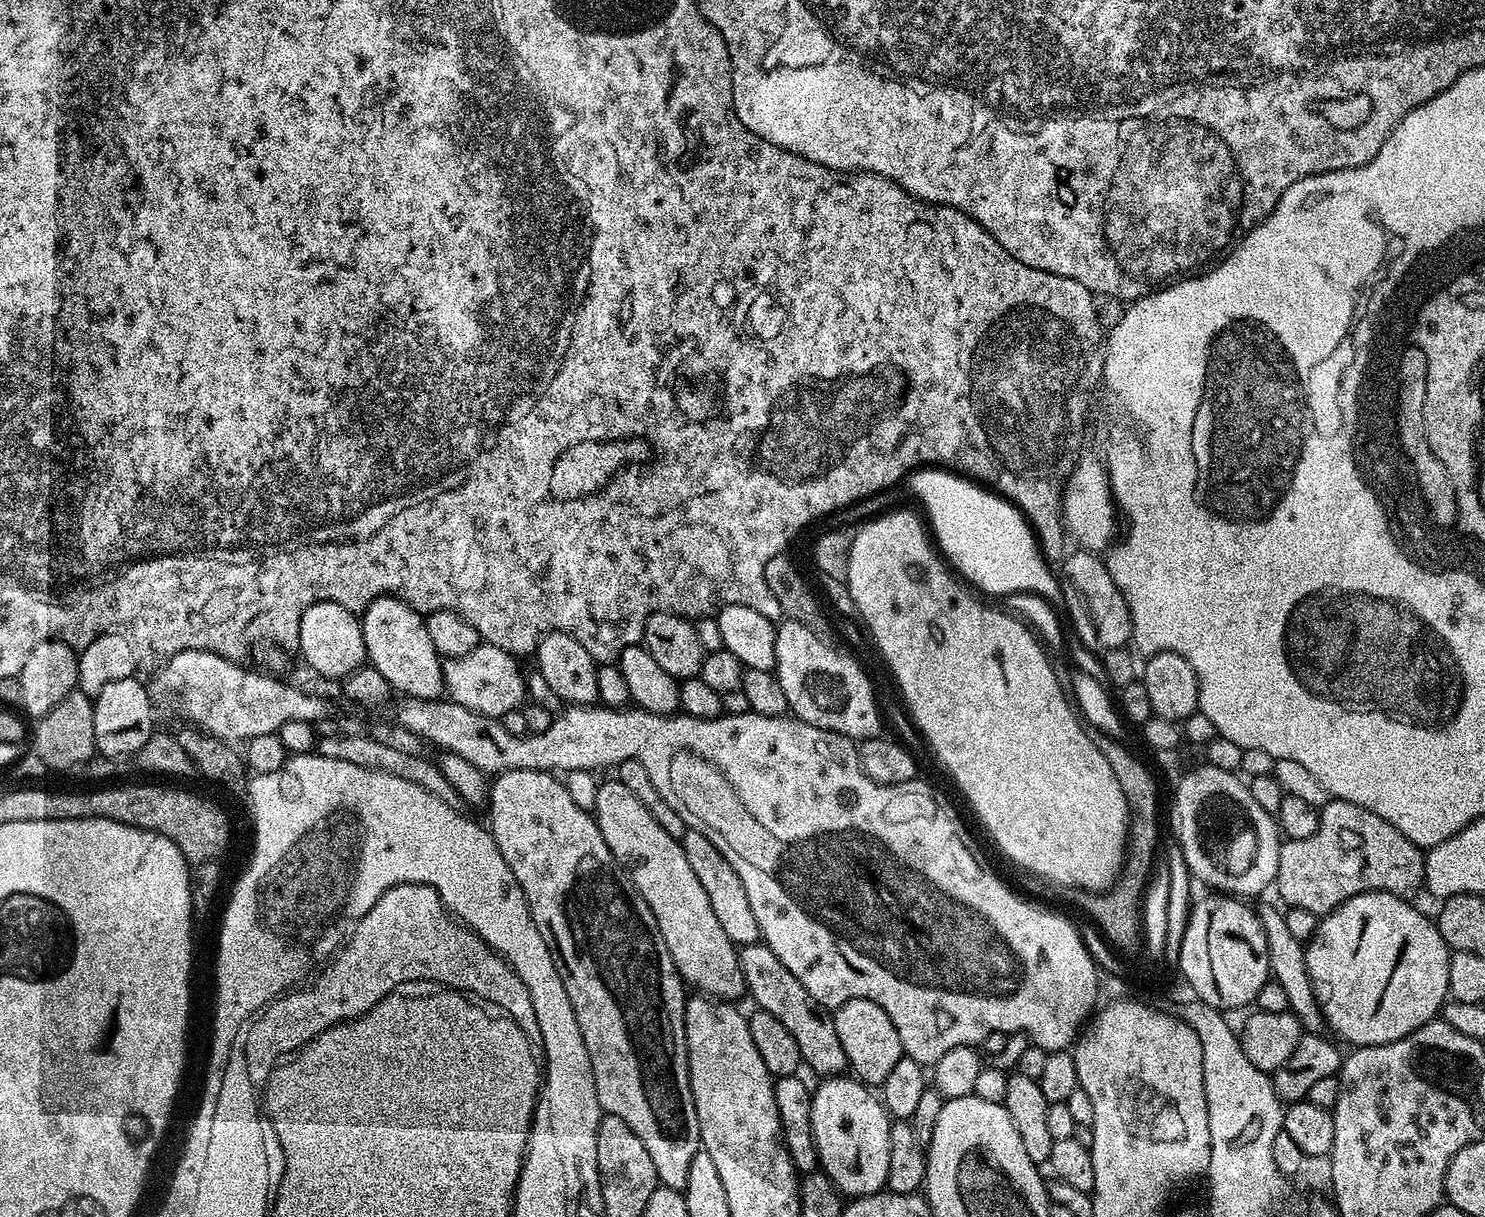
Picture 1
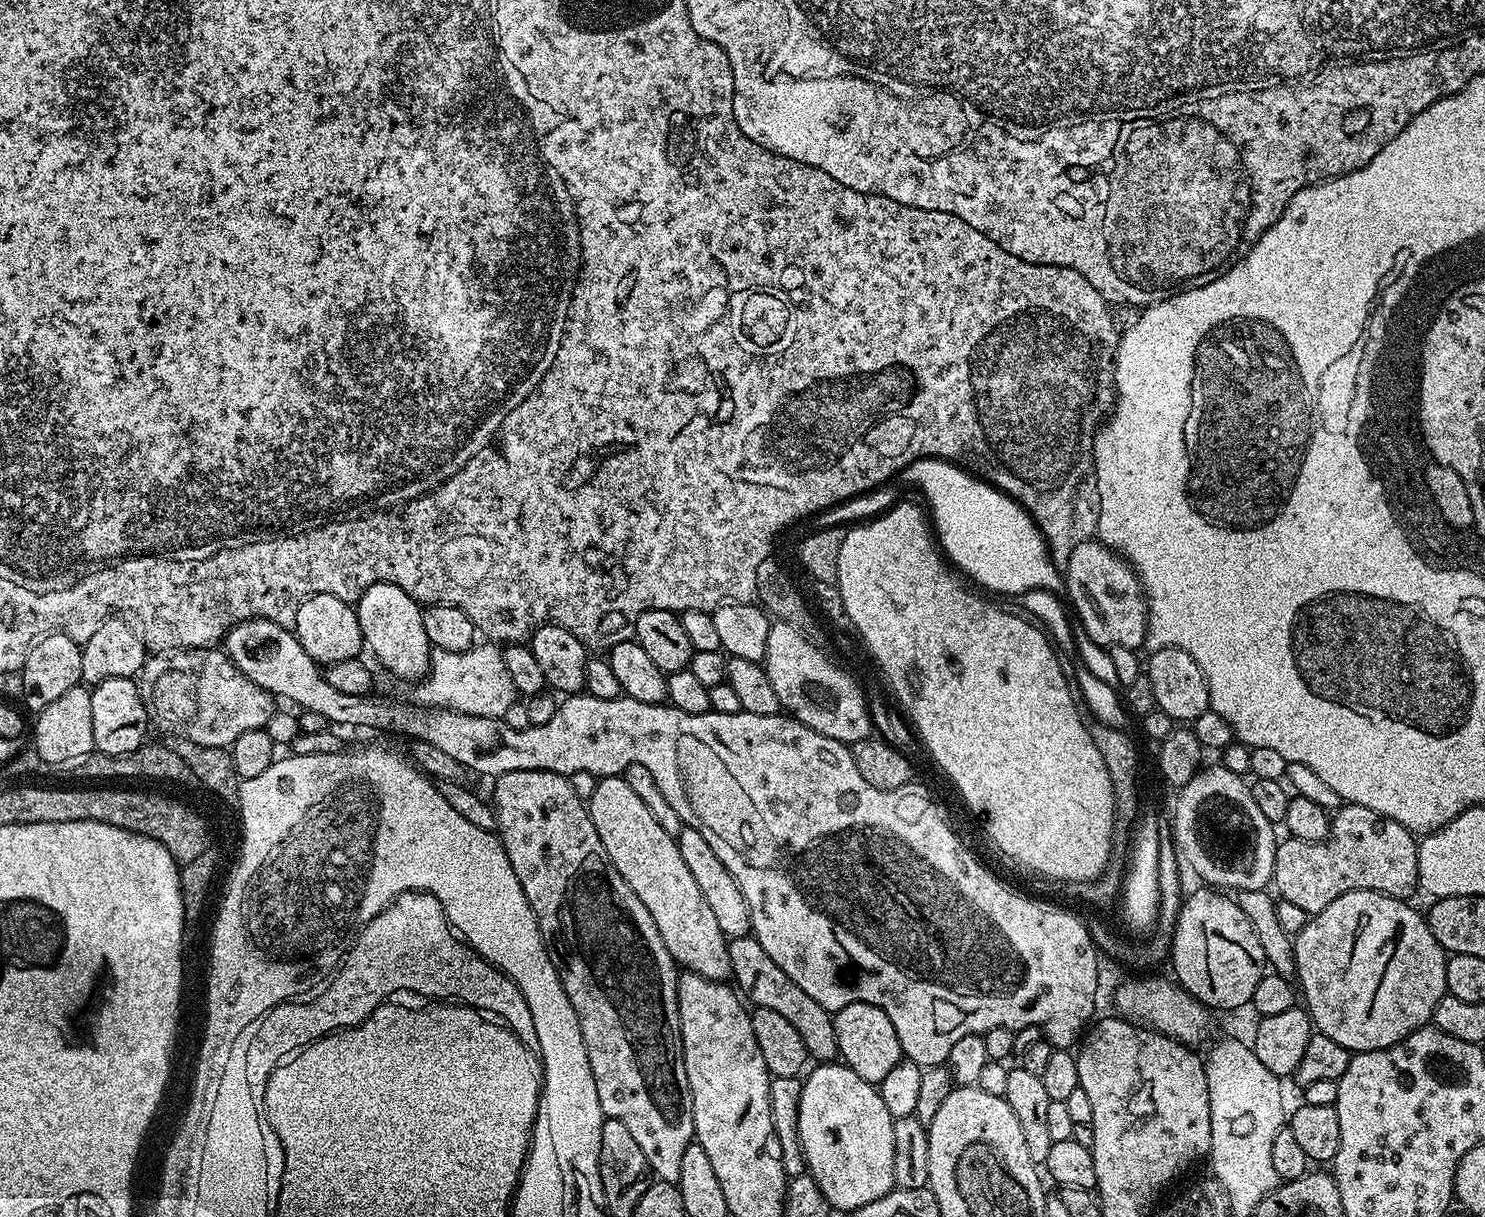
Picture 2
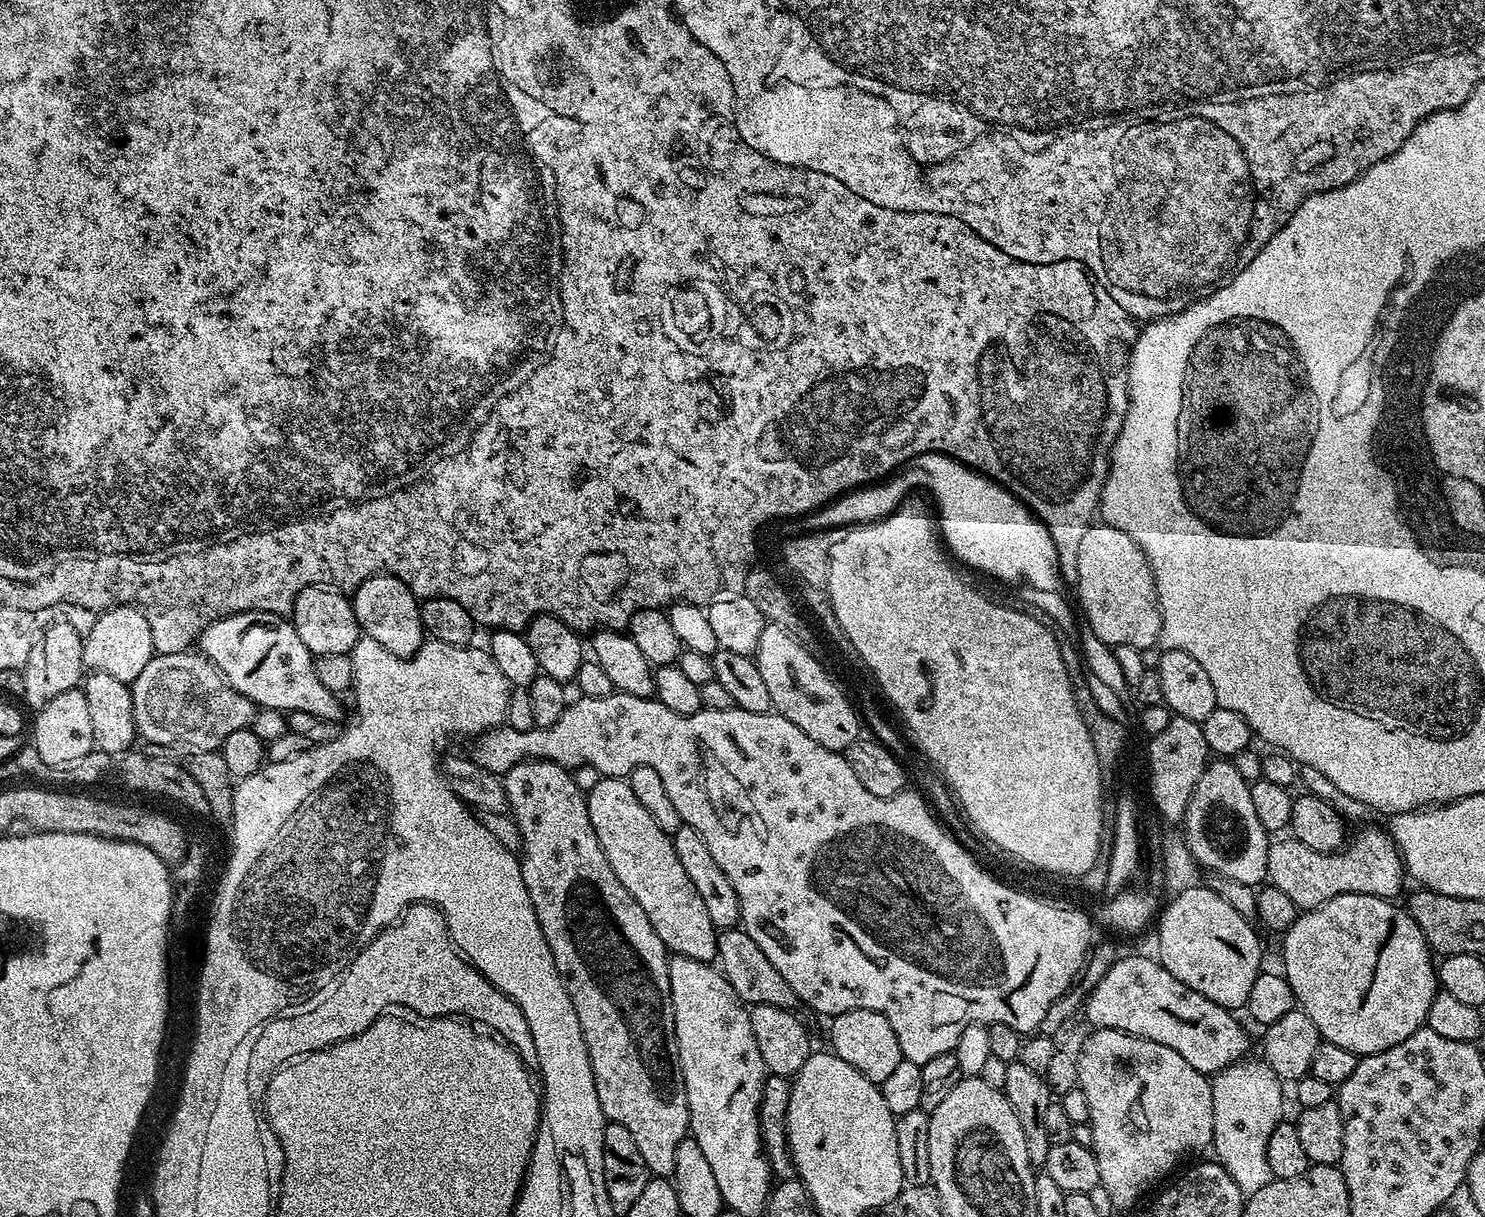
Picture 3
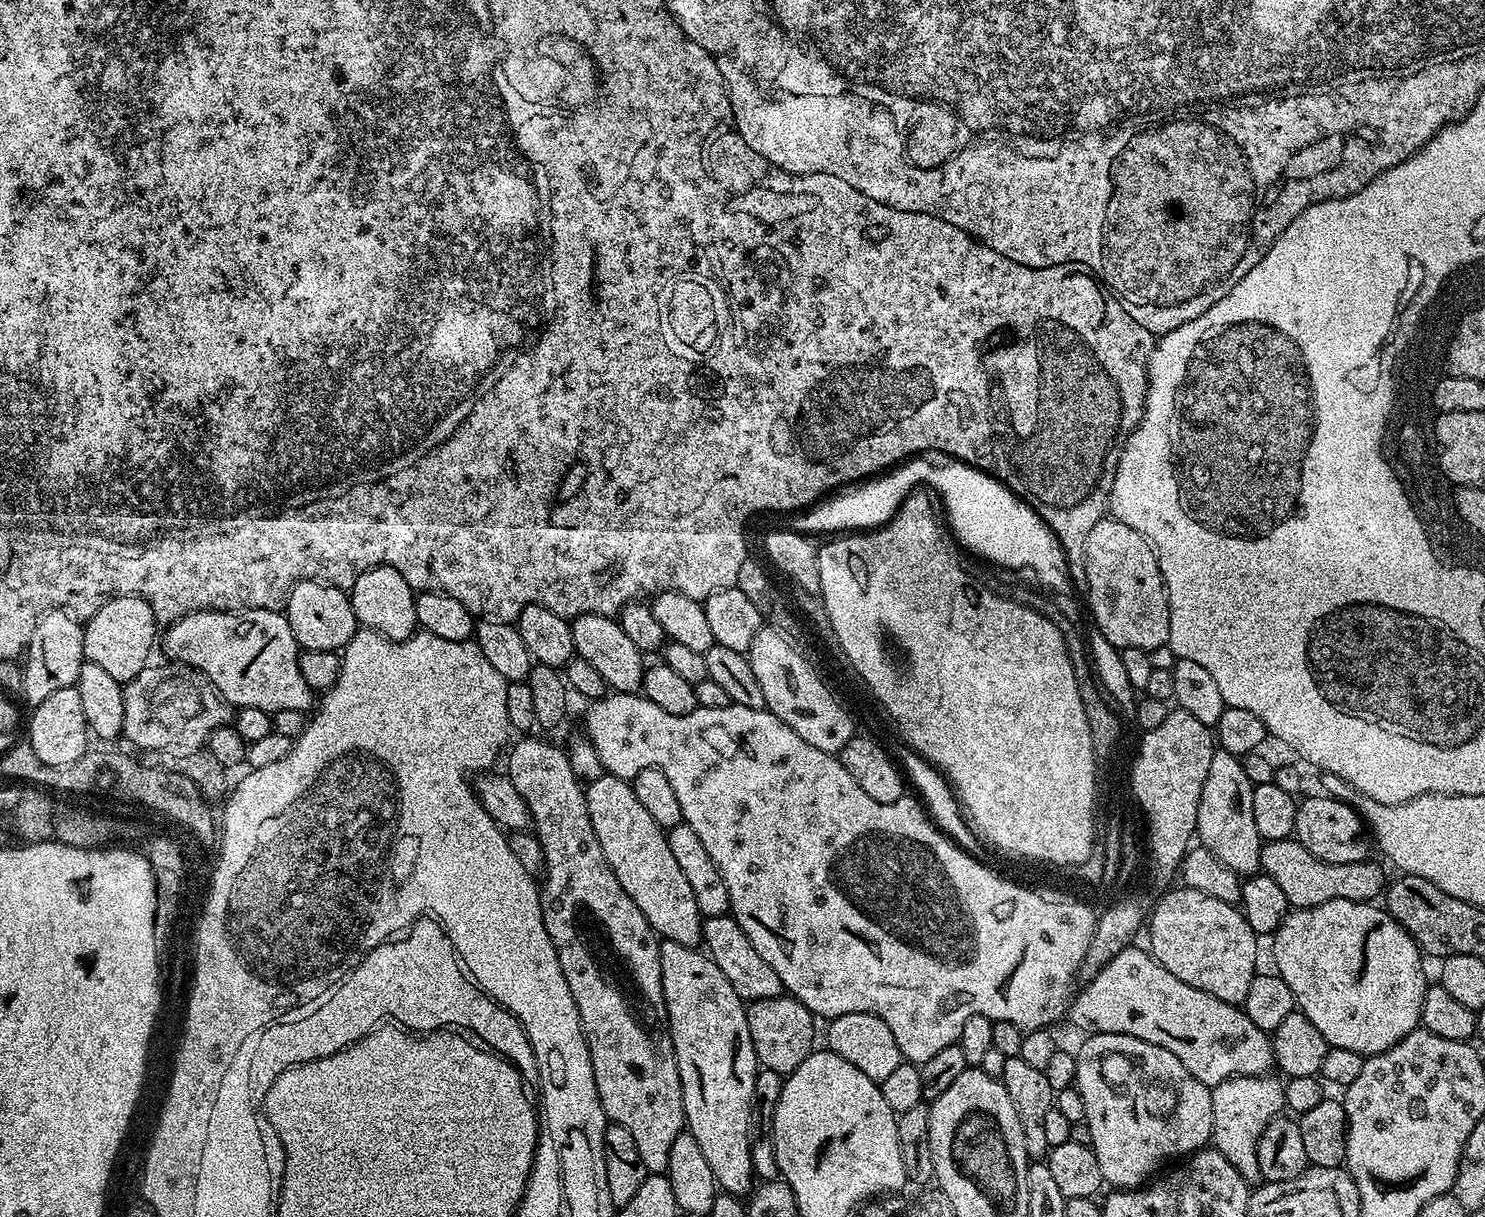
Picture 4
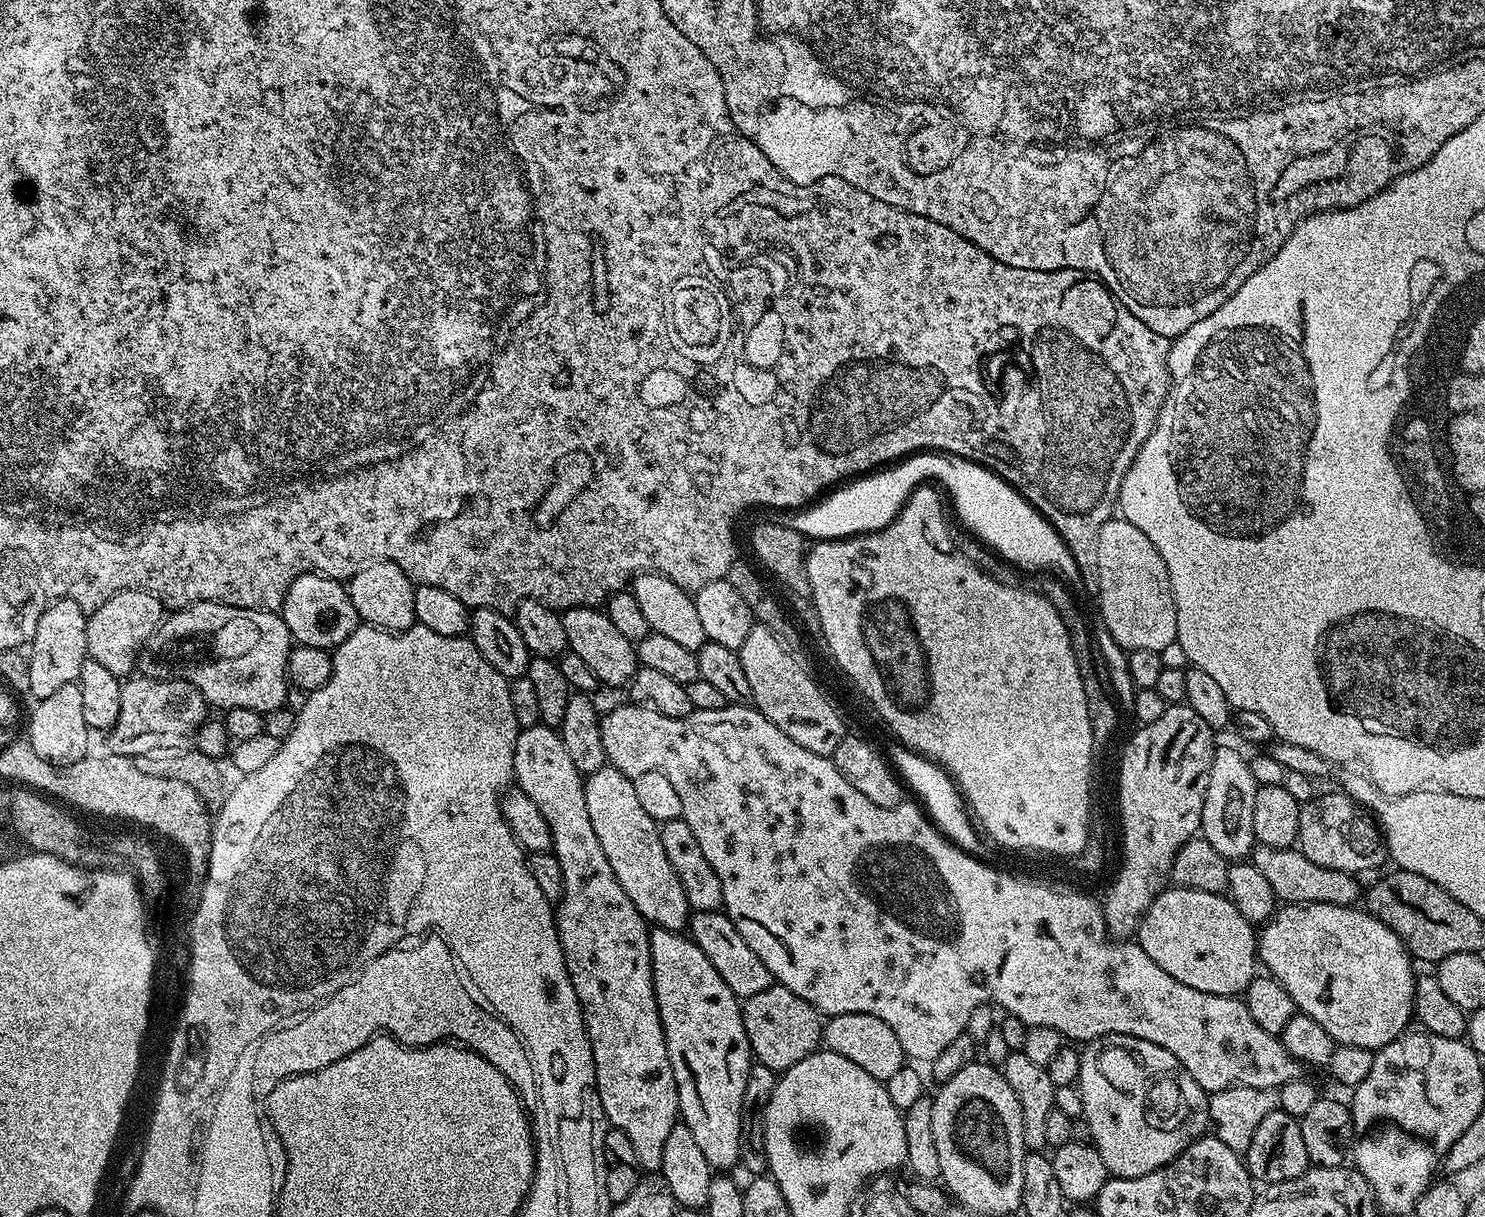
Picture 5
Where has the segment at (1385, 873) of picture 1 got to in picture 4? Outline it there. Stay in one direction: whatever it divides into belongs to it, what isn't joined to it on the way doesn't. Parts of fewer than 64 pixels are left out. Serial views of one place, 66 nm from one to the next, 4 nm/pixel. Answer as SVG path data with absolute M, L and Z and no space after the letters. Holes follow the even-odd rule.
M1294 838L1267 841L1260 850L1263 875L1278 882L1293 909L1313 908L1331 900L1375 901L1385 891L1386 879L1383 870L1372 863L1371 859L1345 864L1322 862L1322 858L1314 858L1314 854L1310 854L1310 850L1303 848Z

